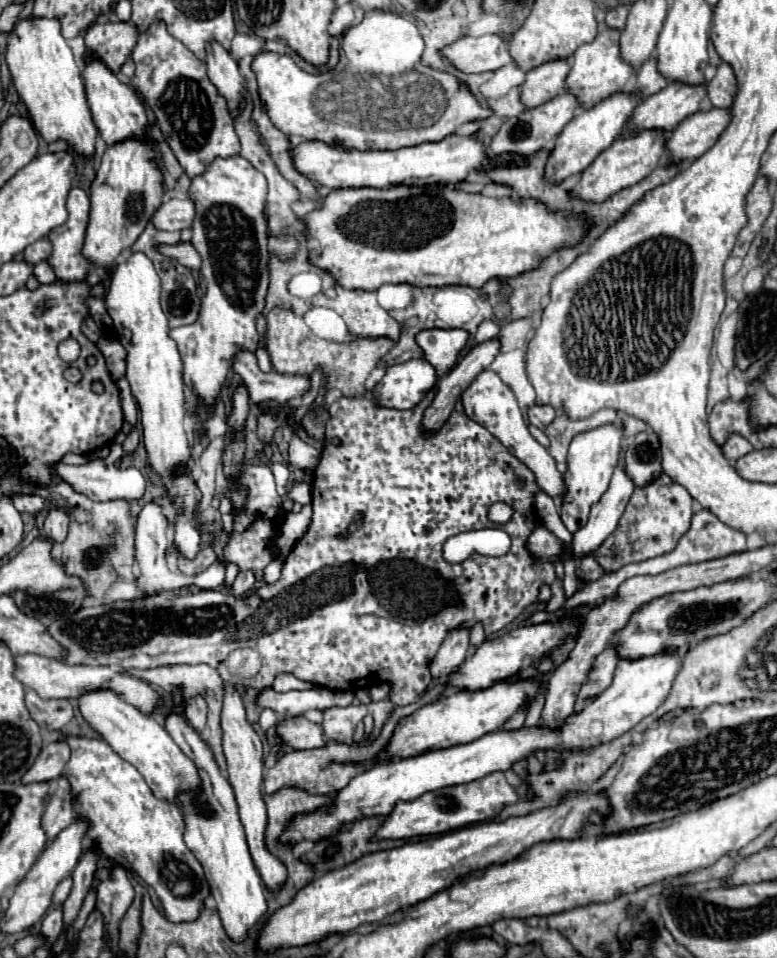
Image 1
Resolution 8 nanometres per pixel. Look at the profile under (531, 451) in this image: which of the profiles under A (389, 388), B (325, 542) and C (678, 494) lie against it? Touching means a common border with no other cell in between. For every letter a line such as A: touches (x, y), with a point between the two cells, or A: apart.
A: apart
B: touches (505, 447)
C: apart

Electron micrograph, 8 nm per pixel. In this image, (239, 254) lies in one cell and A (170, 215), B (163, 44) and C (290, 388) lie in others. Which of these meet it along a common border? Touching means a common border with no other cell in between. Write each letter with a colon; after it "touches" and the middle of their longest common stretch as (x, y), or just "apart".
A: touches (196, 208)
B: touches (212, 162)
C: touches (238, 353)

